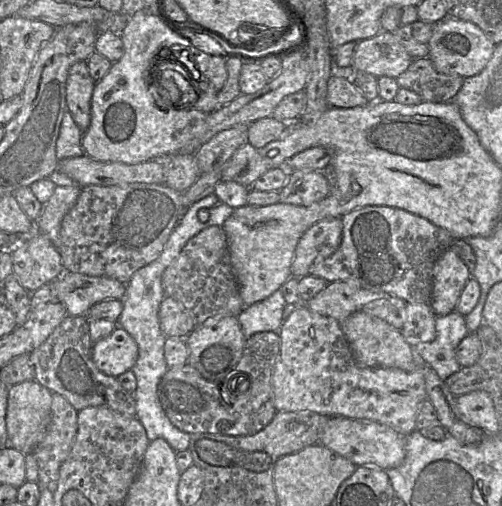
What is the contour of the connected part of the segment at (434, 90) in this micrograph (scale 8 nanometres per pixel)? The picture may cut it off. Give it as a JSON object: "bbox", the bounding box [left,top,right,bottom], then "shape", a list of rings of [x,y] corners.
{"bbox":[396,58,464,103],"shape":[[[418,58],[413,59],[409,68],[396,81],[400,88],[414,91],[425,102],[445,103],[457,95],[464,78],[439,73],[429,58]]]}

